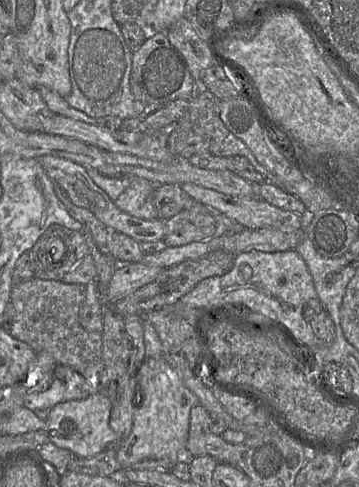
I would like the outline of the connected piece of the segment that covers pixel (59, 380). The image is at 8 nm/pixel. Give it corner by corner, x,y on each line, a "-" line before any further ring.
56,364
50,386
40,392
27,392
22,406
32,411
51,409
58,403
85,399
89,395
89,383
80,373

